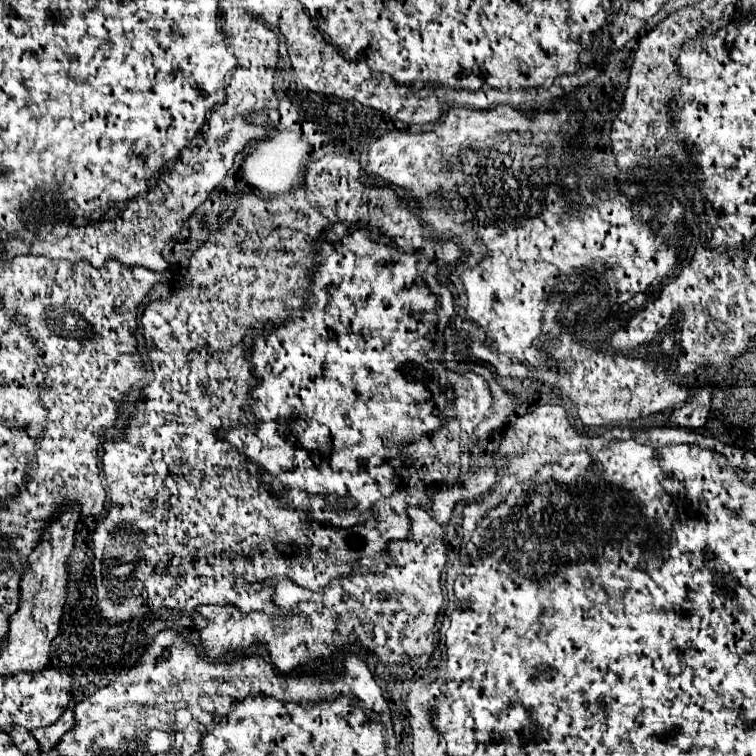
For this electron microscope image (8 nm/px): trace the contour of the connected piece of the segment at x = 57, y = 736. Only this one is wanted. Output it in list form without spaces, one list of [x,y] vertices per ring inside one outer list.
[[[70,701],[68,709],[62,713],[62,717],[56,723],[30,731],[38,739],[42,751],[46,751],[46,753],[52,751],[58,745],[58,741],[62,739],[62,735],[72,729],[72,725],[74,725],[74,705],[76,705],[76,701]]]

